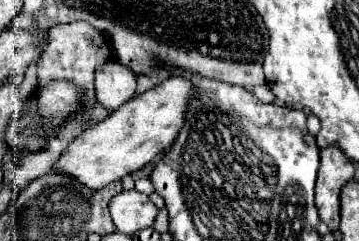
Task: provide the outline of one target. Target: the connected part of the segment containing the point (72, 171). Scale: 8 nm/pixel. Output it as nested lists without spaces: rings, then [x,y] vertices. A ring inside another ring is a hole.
[[[165,78],[161,84],[141,96],[133,96],[127,104],[113,110],[105,120],[89,126],[77,136],[53,164],[55,174],[79,180],[79,184],[99,190],[113,180],[141,170],[147,162],[163,154],[183,126],[183,112],[195,92],[195,86],[183,78]]]

